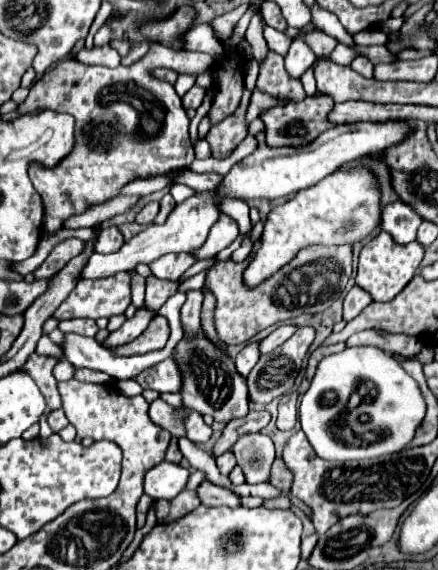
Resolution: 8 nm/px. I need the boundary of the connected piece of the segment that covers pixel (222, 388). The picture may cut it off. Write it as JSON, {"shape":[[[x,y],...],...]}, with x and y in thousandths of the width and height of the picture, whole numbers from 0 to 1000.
{"shape":[[[434,509],[425,516],[425,530],[411,544],[411,565],[420,575],[416,596],[402,604],[393,628],[402,632],[416,660],[416,681],[411,695],[416,705],[457,723],[457,726],[479,726],[489,730],[493,740],[525,740],[530,733],[548,733],[566,726],[566,684],[562,684],[562,667],[543,656],[534,632],[525,628],[521,618],[498,611],[484,596],[461,579],[457,568],[457,540],[461,540],[461,512],[457,509]]]}

